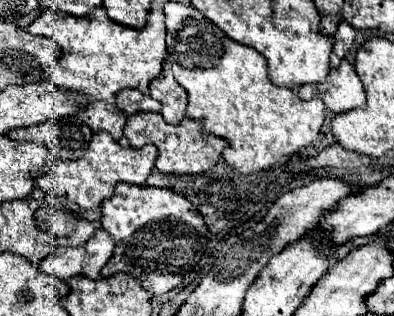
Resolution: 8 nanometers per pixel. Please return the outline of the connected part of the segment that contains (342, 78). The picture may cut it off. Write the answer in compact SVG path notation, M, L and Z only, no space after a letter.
M346 58L340 62L338 68L332 68L328 72L328 78L320 90L314 86L312 94L314 98L324 100L326 108L336 114L358 108L366 102L366 92L362 88L362 82L354 66Z

